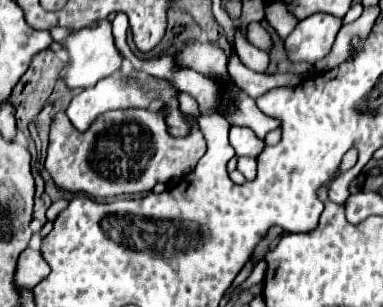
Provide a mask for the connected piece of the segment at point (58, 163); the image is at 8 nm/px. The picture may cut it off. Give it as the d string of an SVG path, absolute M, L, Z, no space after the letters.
M112 110L102 114L86 132L78 132L64 112L60 112L50 130L50 146L46 156L46 170L52 178L52 182L62 192L86 192L94 198L108 198L108 196L120 196L120 194L138 194L138 192L150 192L158 182L170 182L170 178L186 176L198 160L206 152L206 140L198 128L198 122L194 116L190 116L190 136L184 136L182 140L170 136L166 128L166 118L162 116L162 110Z

